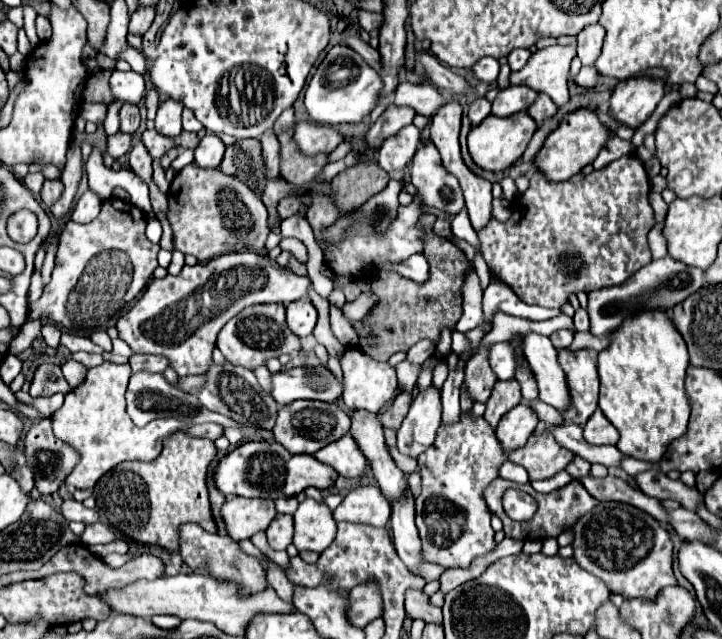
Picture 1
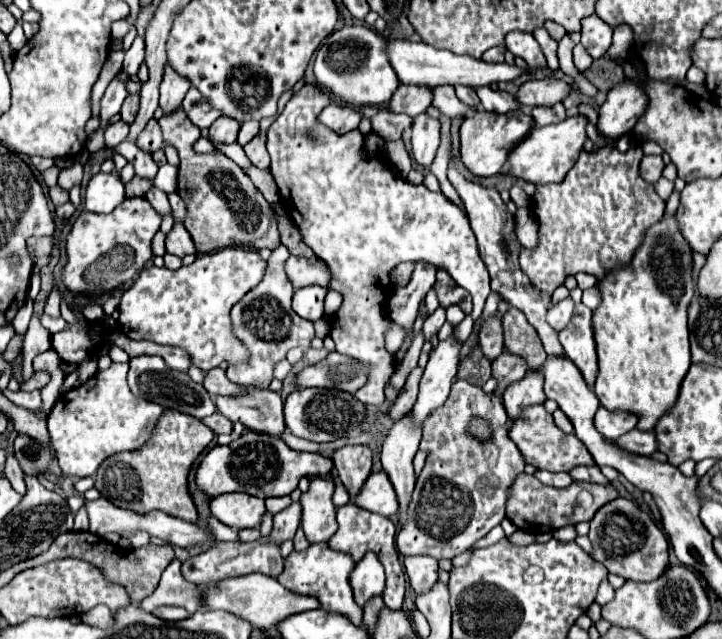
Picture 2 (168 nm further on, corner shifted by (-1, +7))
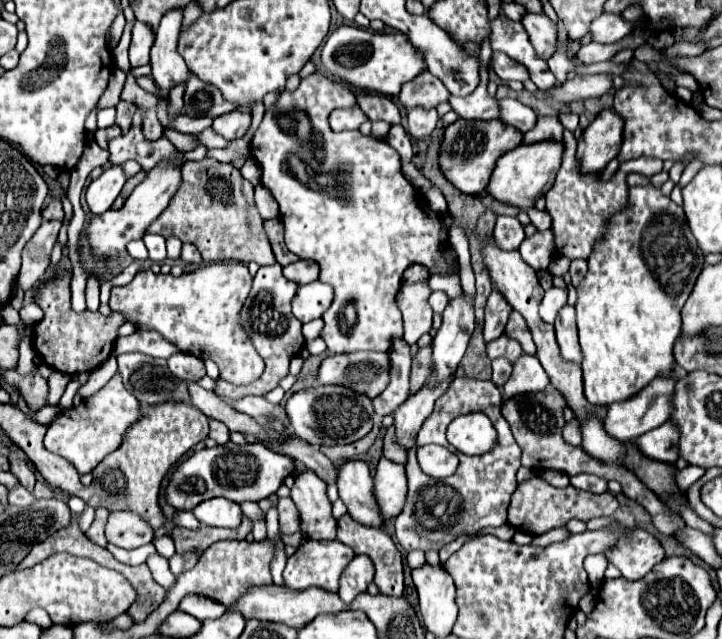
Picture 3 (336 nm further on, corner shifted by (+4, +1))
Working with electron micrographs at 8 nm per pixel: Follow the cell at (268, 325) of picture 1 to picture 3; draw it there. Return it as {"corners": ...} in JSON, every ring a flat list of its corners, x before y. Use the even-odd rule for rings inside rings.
{"corners":[[269,265,261,267,253,279,253,289,241,309,241,325,247,331,247,335,253,339,253,345,257,353,265,359,265,373,251,385,237,387,223,379,217,379,215,393,223,399,237,401,247,395,267,395,271,389,279,385,279,381,289,373,289,361,299,355,299,351,305,345,303,333,301,333,301,321,297,317,291,317,291,299,297,293,297,283,287,281,281,273,281,265]]}

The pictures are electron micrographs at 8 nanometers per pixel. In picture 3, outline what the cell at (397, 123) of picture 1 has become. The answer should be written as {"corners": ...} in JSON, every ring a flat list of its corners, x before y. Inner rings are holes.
{"corners":[[429,71,419,73,413,81,405,83,401,93,399,93,399,101,405,109,411,107,425,107,425,109,433,109,439,103,449,99,449,89,445,89,443,81,435,75,431,75]]}

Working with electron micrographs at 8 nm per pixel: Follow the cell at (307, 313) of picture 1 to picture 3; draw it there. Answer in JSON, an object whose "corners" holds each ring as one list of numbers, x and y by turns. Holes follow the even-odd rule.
{"corners":[[311,281,309,285,301,285,293,299,293,315,307,323,319,319,333,301,333,287,321,281]]}

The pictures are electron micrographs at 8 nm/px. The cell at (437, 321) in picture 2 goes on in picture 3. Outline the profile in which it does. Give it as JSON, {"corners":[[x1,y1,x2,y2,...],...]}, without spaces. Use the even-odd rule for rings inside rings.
{"corners":[[433,291,433,295,429,297,429,305,435,313,441,313,445,309,445,303,449,303,449,297,443,291]]}

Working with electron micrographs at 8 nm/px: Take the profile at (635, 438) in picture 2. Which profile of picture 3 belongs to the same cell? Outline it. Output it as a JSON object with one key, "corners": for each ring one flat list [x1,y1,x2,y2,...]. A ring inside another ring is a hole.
{"corners":[[667,421,661,427,637,437,635,445,641,449,643,455,647,455,651,459,675,463,679,457,679,453,677,453,677,425,673,425,673,421]]}

